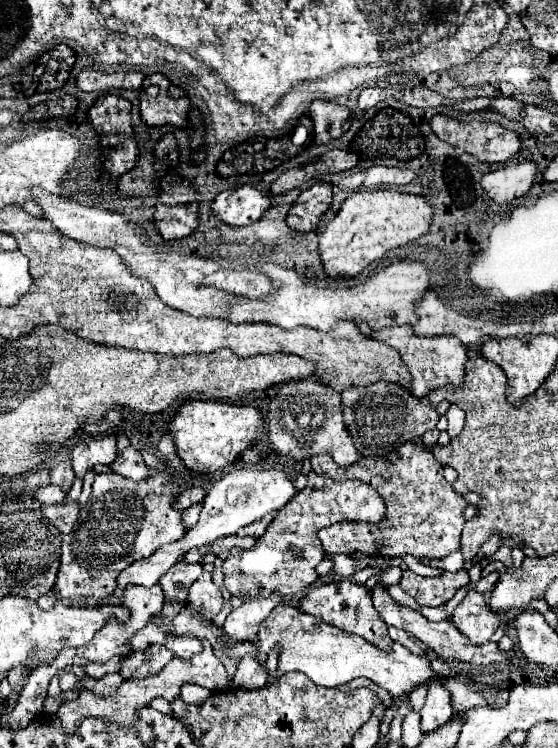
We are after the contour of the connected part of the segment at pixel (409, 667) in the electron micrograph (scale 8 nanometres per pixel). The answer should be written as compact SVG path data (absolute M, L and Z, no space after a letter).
M281 604L259 624L257 640L251 642L231 642L225 646L225 654L229 658L243 658L247 654L255 654L259 664L265 666L267 656L271 650L279 652L279 664L277 664L277 676L271 676L267 672L267 684L275 684L281 674L285 672L303 672L309 676L311 682L317 686L341 686L351 682L353 678L369 678L377 686L385 688L391 696L403 696L411 692L415 686L425 684L433 678L439 678L431 668L429 660L425 656L417 656L395 642L395 648L391 652L383 652L375 648L373 644L367 644L361 636L353 636L349 632L343 632L341 628L335 628L321 618L313 614L303 614L293 606Z

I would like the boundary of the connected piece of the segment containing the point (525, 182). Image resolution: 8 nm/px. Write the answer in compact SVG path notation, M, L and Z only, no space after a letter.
M521 162L517 166L513 164L507 168L487 172L481 180L481 186L497 204L509 204L511 200L525 196L531 190L531 186L535 184L535 174L535 162Z

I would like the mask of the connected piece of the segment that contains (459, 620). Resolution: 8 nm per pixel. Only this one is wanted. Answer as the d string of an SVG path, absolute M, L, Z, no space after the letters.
M469 590L461 604L455 608L451 622L463 632L473 644L487 644L493 632L499 628L499 618L489 610L483 594Z

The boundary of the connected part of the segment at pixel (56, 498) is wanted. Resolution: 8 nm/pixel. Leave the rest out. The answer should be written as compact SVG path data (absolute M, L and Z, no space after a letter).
M49 484L49 486L43 486L35 492L35 498L43 504L55 504L55 502L63 502L67 498L67 492L63 492L63 488L55 486L55 484Z

